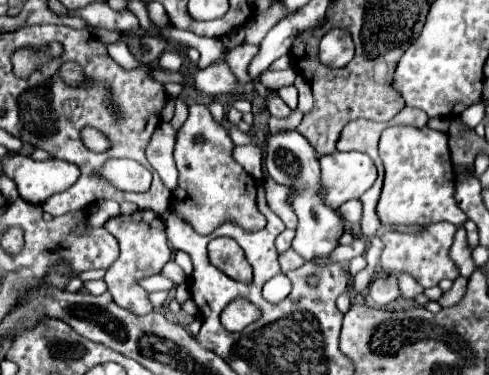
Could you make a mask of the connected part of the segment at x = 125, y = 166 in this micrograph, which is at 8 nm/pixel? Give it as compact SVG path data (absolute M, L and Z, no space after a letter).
M107 160L101 168L101 178L125 192L147 192L151 186L149 170L135 160Z

